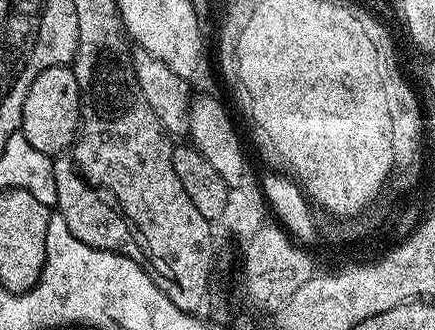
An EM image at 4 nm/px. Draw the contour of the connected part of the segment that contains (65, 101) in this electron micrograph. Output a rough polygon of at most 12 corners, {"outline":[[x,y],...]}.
{"outline":[[49,66],[24,96],[20,133],[57,156],[80,133],[82,93]]}

